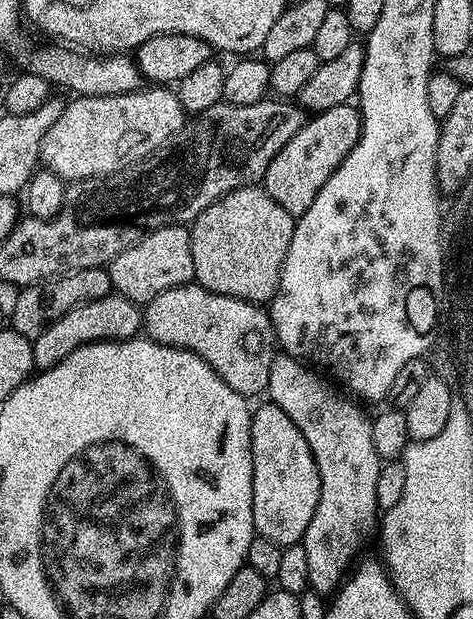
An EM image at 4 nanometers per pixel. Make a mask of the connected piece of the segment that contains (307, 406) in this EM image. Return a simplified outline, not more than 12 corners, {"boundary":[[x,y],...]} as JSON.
{"boundary":[[293,355],[267,398],[320,474],[302,542],[331,596],[378,527],[372,419]]}

